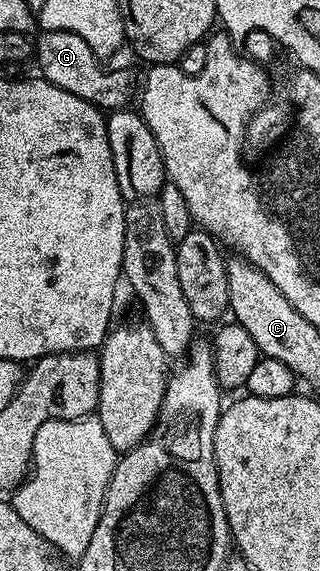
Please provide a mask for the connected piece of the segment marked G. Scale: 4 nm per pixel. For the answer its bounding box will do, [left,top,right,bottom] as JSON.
[34,30,135,111]

